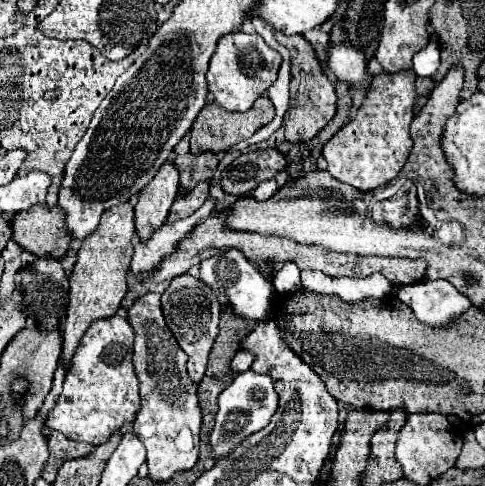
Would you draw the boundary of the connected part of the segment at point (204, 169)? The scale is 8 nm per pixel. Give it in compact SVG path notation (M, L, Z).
M212 151L206 153L186 153L174 159L176 167L180 169L180 185L184 189L192 189L198 181L210 181L218 167L218 157Z

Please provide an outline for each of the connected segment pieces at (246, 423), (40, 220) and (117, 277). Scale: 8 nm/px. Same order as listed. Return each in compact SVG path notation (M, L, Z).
M250 371L240 373L220 395L218 395L218 413L216 413L216 423L210 433L210 449L212 449L212 459L222 459L228 457L246 437L252 433L264 429L268 425L272 413L276 411L276 391L272 389L272 379L268 375L260 375Z
M38 203L16 213L10 223L12 239L34 255L52 255L60 259L70 249L72 239L68 239L64 211L60 207Z
M130 201L102 213L100 225L92 231L78 251L76 265L70 275L70 303L68 317L64 321L64 353L62 361L68 367L68 357L76 351L80 337L86 329L104 317L110 317L120 309L122 299L128 293L128 267L132 259L132 237L134 237L134 207Z

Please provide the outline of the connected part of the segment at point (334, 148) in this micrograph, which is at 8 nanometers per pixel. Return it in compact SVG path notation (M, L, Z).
M412 71L380 73L374 77L372 89L362 101L358 115L324 145L322 155L328 161L328 171L332 177L360 191L382 187L398 177L412 149L412 139L408 133L416 99L412 77L416 77Z

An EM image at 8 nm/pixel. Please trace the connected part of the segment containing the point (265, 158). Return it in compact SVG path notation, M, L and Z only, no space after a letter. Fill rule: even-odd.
M276 149L250 151L236 157L220 173L220 185L224 193L242 197L248 195L252 189L256 189L258 183L274 177L284 167L286 167L286 159Z

